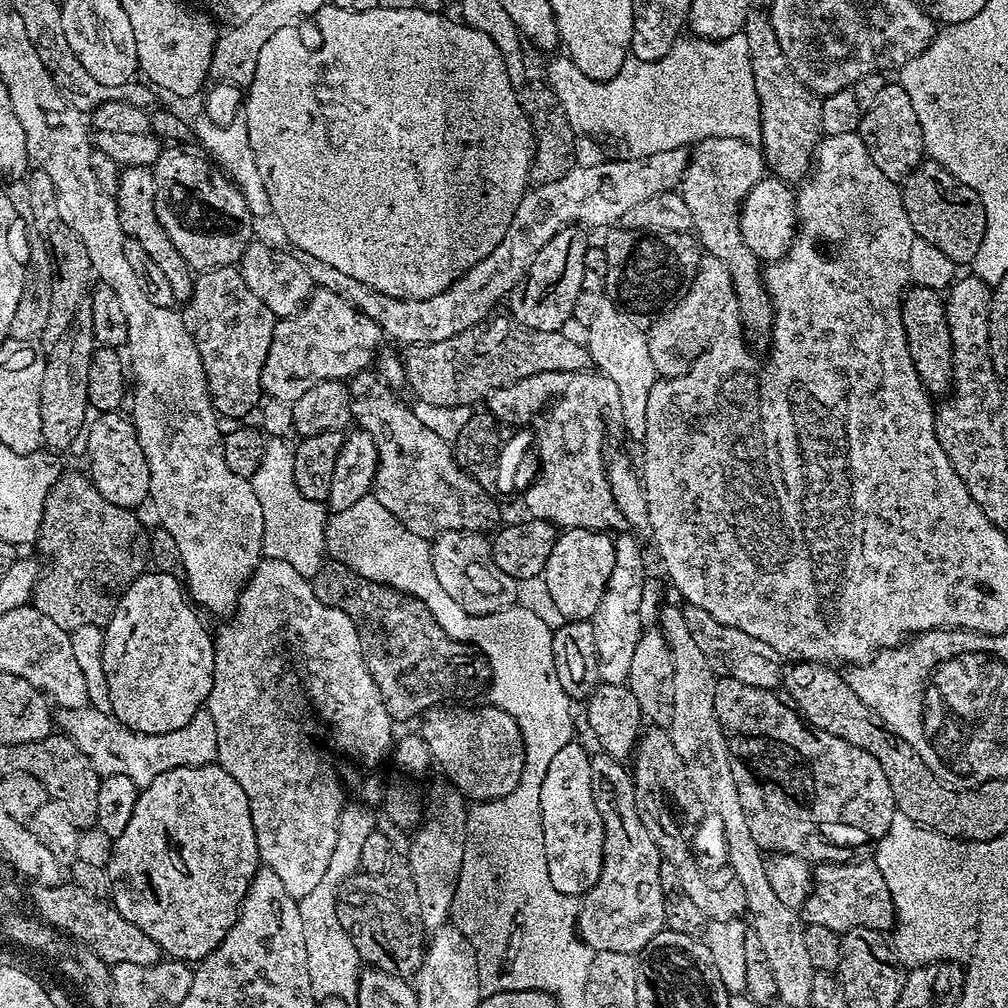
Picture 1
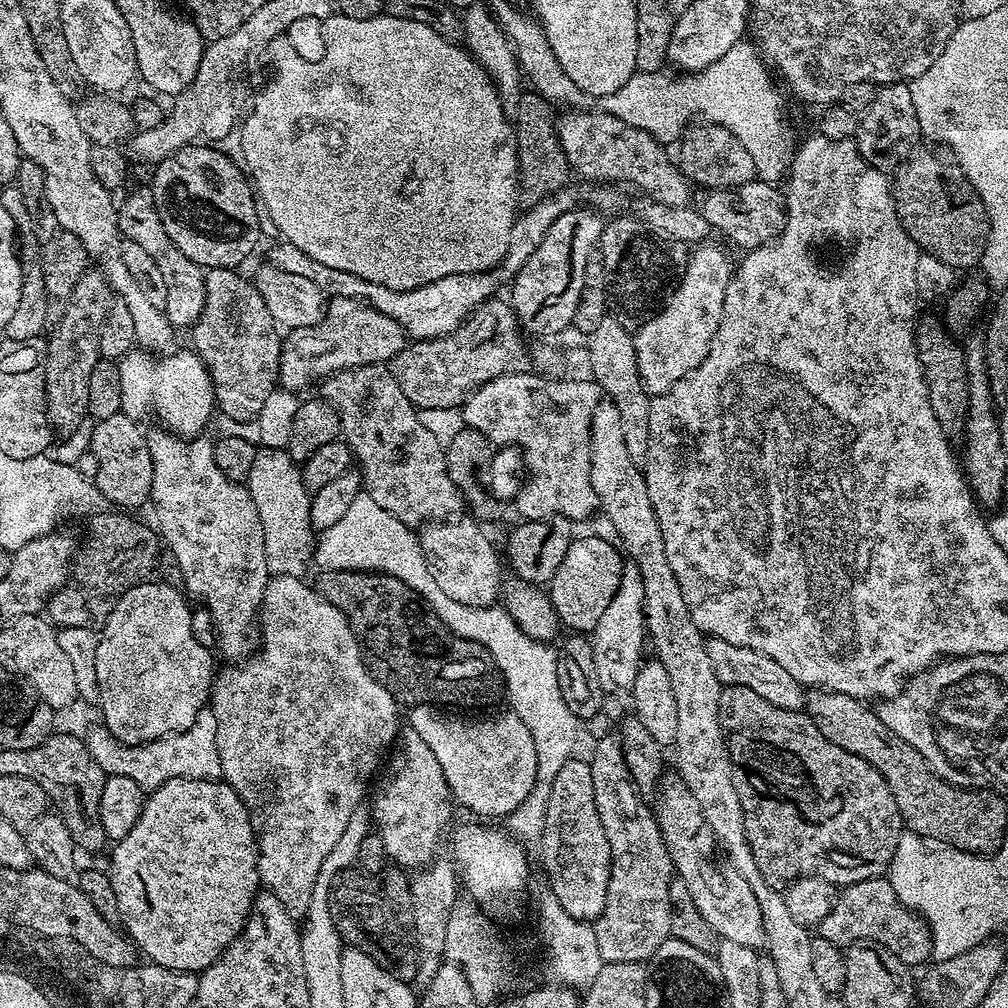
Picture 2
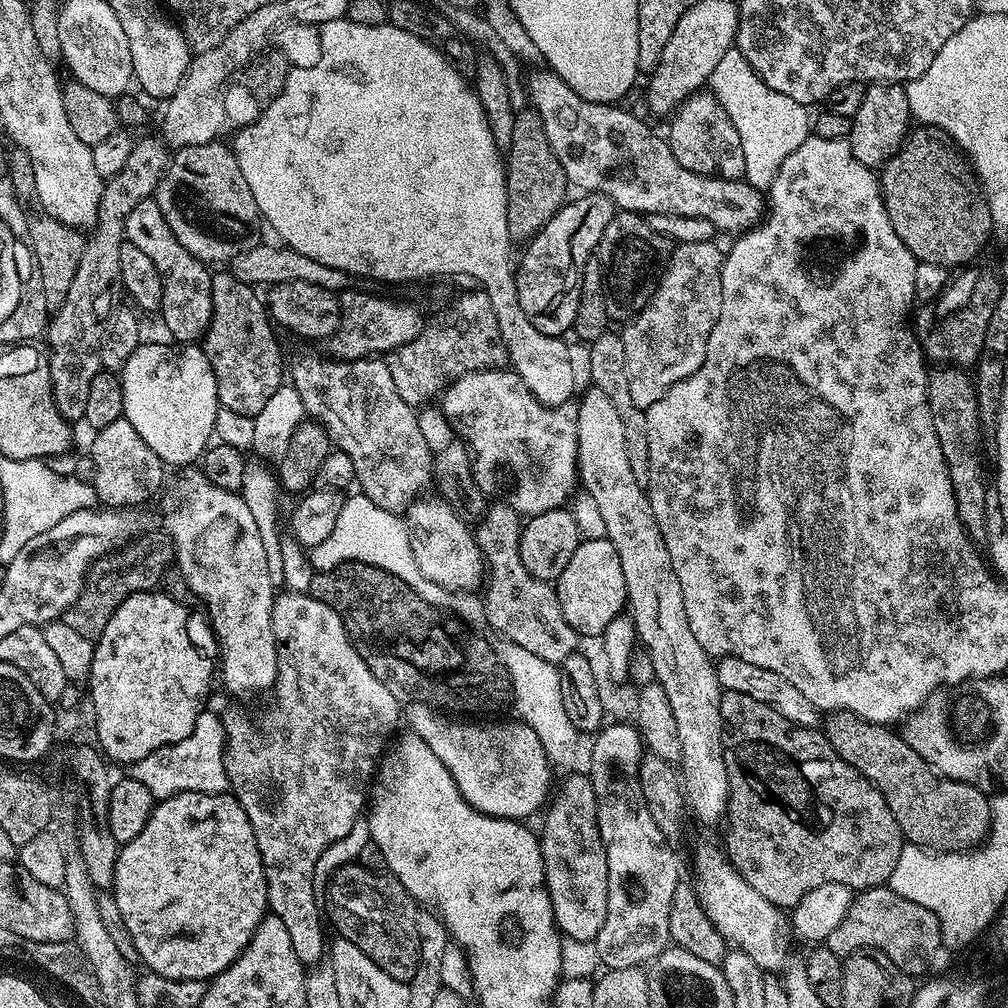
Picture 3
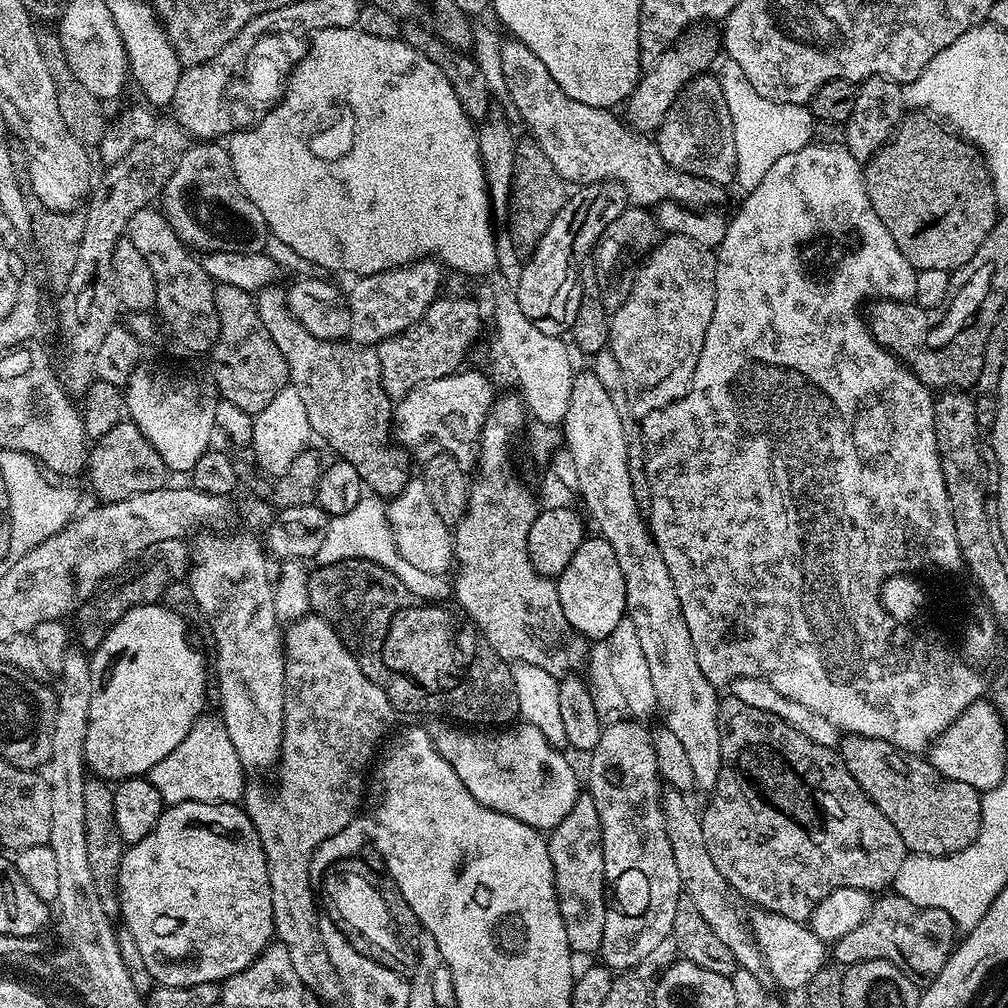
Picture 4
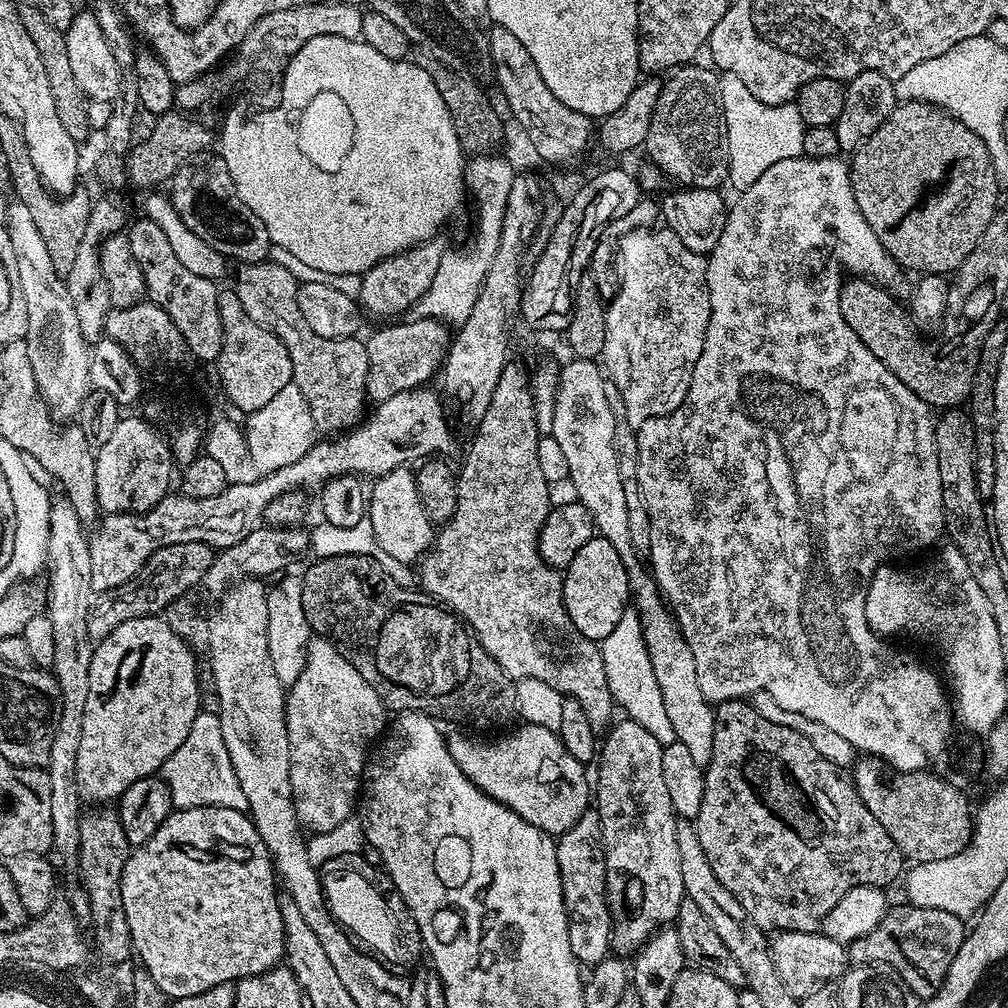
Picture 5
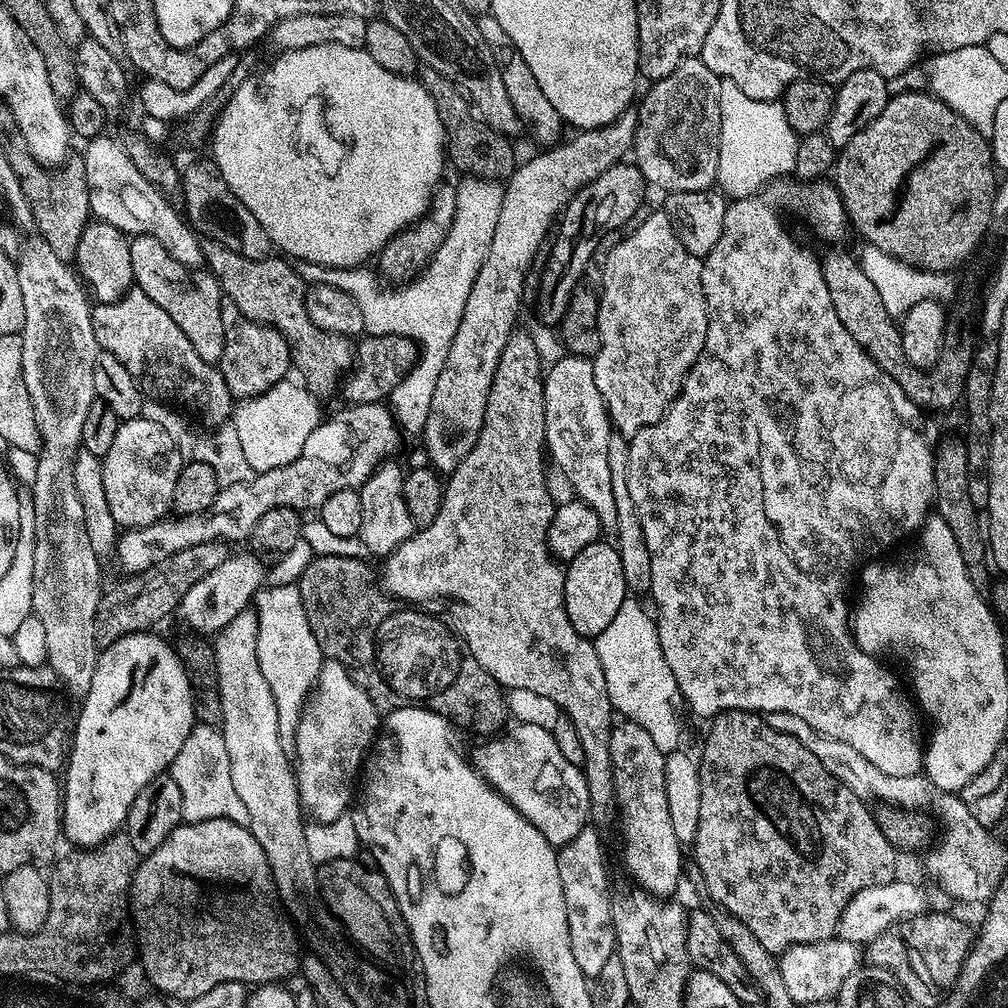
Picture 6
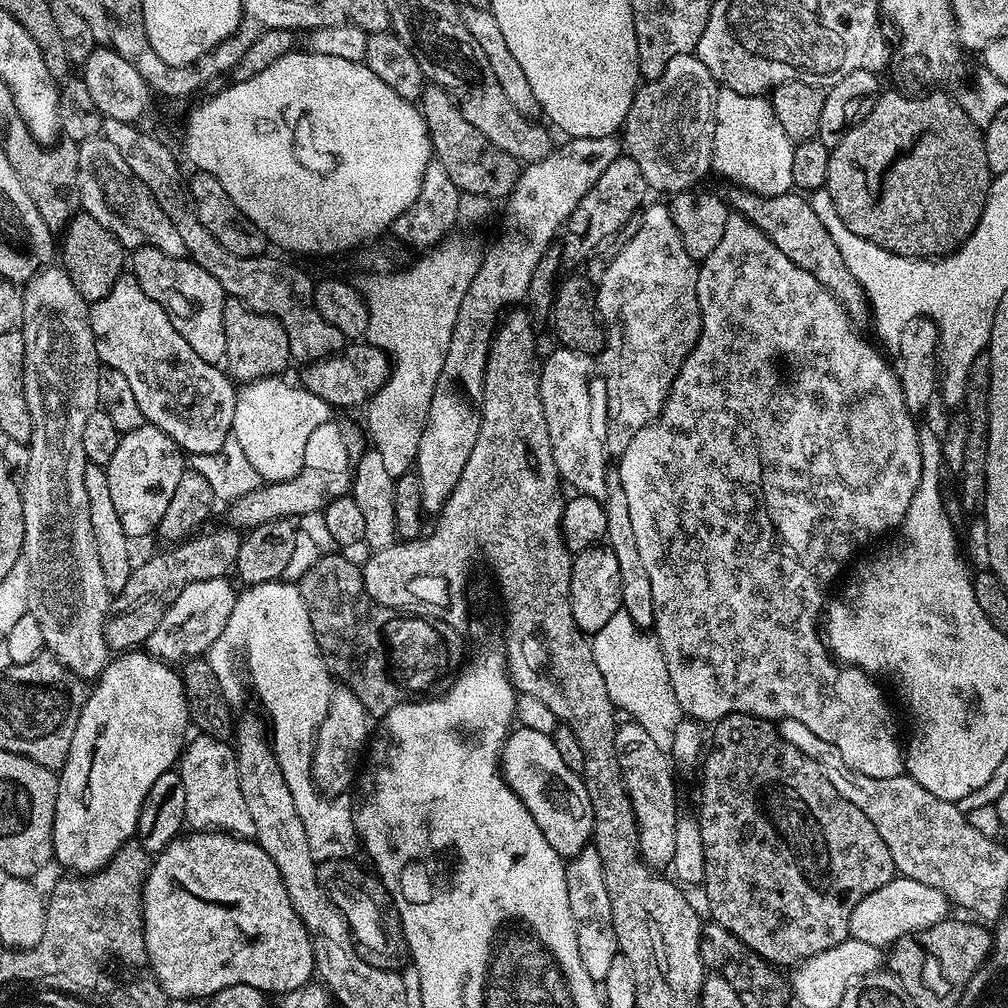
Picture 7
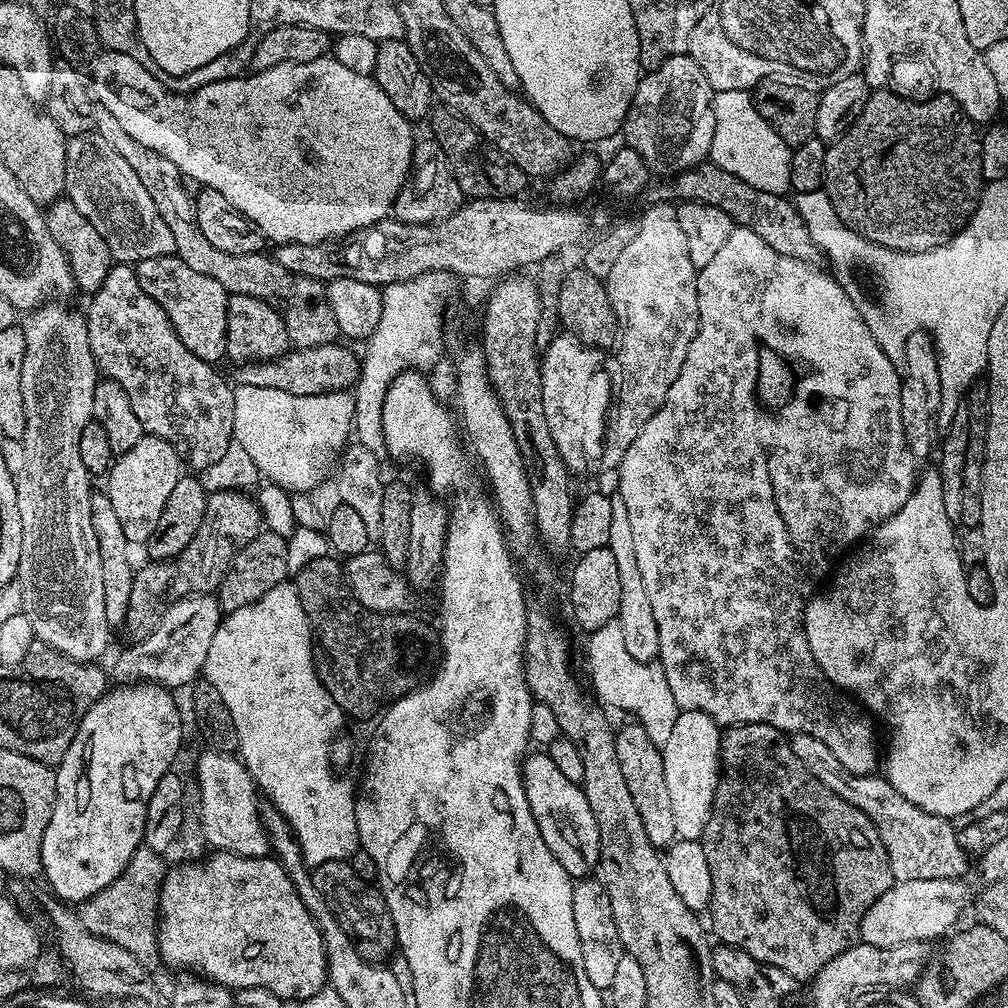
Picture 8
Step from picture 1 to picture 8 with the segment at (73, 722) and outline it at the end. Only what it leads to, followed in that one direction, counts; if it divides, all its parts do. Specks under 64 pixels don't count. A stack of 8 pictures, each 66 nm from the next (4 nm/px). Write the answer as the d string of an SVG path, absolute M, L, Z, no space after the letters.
M204 750L196 760L196 788L200 791L200 820L198 827L207 843L221 852L233 852L239 856L267 856L270 852L268 831L260 818L261 801L256 801L258 787L239 755L231 752Z

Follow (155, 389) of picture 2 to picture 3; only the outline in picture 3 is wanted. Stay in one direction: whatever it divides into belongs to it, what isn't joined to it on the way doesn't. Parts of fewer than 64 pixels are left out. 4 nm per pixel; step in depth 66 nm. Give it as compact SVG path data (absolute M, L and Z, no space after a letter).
M142 342L120 369L119 378L122 382L123 419L142 436L142 440L169 467L182 468L190 466L207 451L213 439L216 414L220 408L217 397L217 378L213 367L201 345L195 344L158 344Z

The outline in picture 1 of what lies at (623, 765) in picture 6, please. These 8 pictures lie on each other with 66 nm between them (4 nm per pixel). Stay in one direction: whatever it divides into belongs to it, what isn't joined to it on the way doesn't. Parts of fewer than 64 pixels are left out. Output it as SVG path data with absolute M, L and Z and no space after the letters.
M603 750L597 751L592 756L592 765L590 766L590 790L594 790L594 806L598 806L598 814L604 823L604 861L602 862L602 870L598 874L598 882L582 897L582 905L578 910L578 936L581 941L592 949L593 953L597 952L631 952L633 954L643 953L646 945L658 935L665 931L664 927L664 895L662 894L662 882L660 881L660 866L662 857L660 848L656 844L656 839L650 834L650 830L642 822L640 811L638 810L638 802L636 801L636 781L633 773L628 772L619 764L615 755L609 754Z

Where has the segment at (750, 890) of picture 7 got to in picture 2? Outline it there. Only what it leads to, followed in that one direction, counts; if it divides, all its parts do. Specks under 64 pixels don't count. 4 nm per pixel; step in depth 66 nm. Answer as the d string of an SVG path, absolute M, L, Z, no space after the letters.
M746 686L721 687L718 718L742 806L748 845L769 884L784 886L801 878L815 878L833 886L847 886L887 873L896 848L902 843L904 820L886 778L866 758L858 758L858 754L850 754L822 738L803 711L782 710L754 694L754 690L746 690Z

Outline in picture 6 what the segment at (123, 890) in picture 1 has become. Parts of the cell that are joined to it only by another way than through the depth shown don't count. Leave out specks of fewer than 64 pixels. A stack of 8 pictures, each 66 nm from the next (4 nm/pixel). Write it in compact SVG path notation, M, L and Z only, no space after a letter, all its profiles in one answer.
M225 816L193 824L182 822L170 834L170 838L166 838L166 842L162 842L162 846L158 846L158 850L143 857L132 879L130 911L134 921L134 932L138 937L138 959L144 965L147 983L151 987L153 984L156 987L153 989L157 993L163 994L173 1001L175 1001L174 999L181 1000L181 1002L193 1000L206 994L206 990L214 990L214 986L218 986L222 982L242 982L249 986L284 982L287 981L287 976L292 976L295 972L297 975L302 964L301 941L299 939L297 939L298 941L292 940L293 925L283 907L278 903L276 884L272 880L272 871L268 865L266 854L262 850L262 846L258 846L258 838L254 838L251 828L238 822L232 822Z

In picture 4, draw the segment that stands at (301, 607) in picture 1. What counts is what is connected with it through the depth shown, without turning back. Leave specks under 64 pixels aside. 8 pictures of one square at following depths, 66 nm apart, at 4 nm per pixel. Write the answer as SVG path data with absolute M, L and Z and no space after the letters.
M305 614L287 627L282 636L284 741L275 773L276 797L262 785L249 783L244 789L242 807L268 859L275 939L286 946L298 978L302 978L313 997L340 1002L344 1000L344 987L330 962L330 954L326 954L326 946L322 946L318 930L321 913L316 912L318 900L312 897L314 878L308 871L314 850L357 819L366 796L370 765L378 745L389 735L394 709L380 687L362 674L355 656L327 620Z

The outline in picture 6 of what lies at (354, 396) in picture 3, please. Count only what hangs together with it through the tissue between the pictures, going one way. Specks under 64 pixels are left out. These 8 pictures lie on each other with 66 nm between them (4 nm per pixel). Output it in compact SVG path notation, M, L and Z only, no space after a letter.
M205 239L202 247L204 264L207 271L220 283L221 293L232 300L234 306L238 306L238 310L246 314L246 318L259 324L269 324L279 330L282 338L286 338L292 355L292 368L300 371L299 379L308 391L317 398L330 395L335 388L337 391L338 381L351 369L356 359L353 341L342 334L323 332L321 328L314 326L314 322L310 322L304 301L306 285L292 269L291 263L284 258L246 258L210 239Z

